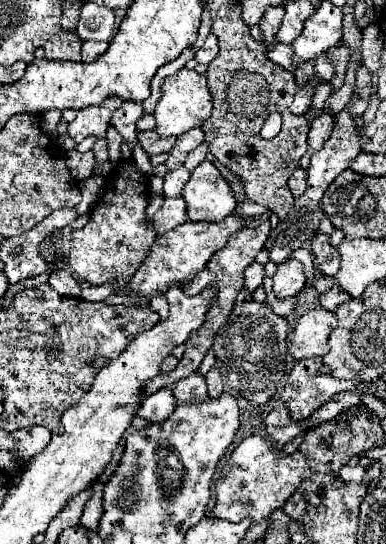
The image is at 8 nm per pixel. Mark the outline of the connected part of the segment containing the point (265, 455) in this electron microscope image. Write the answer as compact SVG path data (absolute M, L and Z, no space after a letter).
M249 436L235 448L215 482L217 502L213 506L213 514L229 522L241 522L249 516L253 520L251 528L257 528L257 524L265 522L273 510L283 508L285 500L293 494L293 488L299 488L299 484L309 476L311 470L299 450L285 454L273 440L265 436Z

